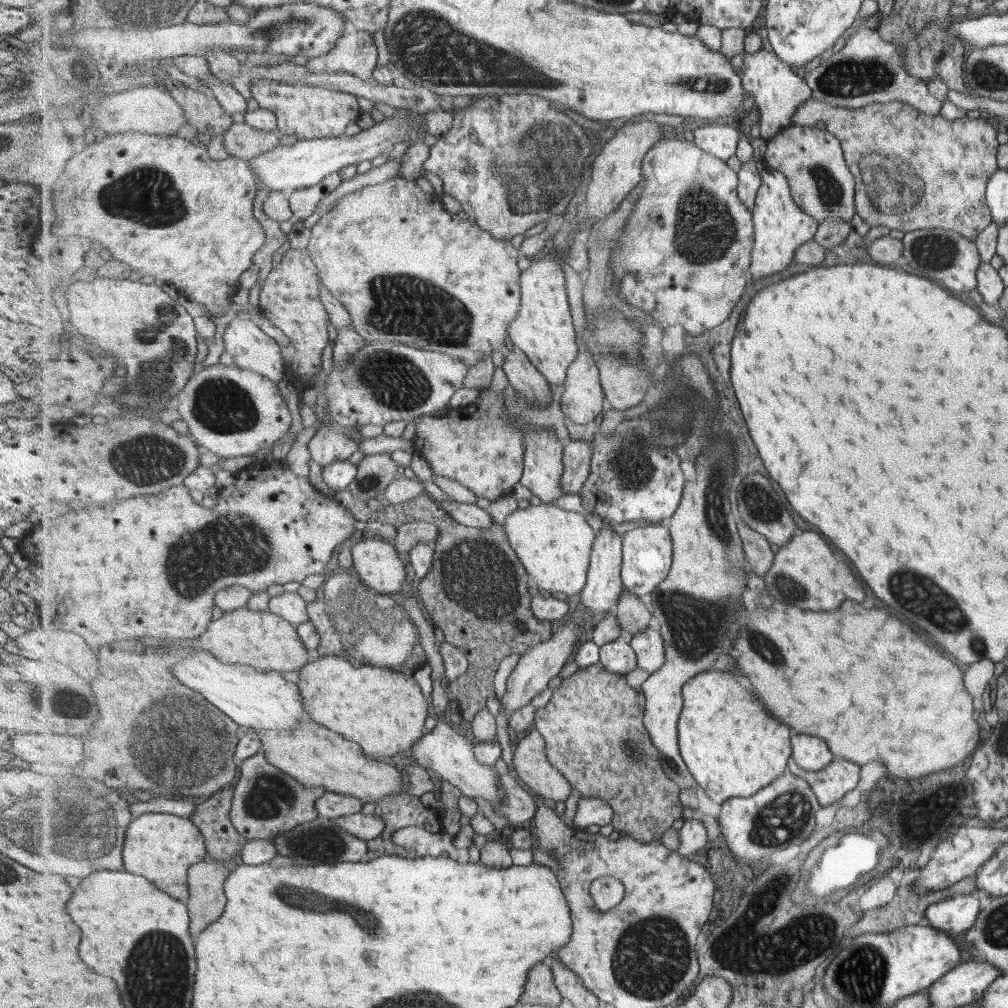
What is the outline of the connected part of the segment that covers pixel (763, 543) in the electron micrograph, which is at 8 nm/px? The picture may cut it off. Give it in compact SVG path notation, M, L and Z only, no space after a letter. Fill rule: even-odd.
M742 519L738 521L738 532L744 545L749 567L764 578L767 571L773 569L779 547L768 543L768 539L763 534L752 530Z

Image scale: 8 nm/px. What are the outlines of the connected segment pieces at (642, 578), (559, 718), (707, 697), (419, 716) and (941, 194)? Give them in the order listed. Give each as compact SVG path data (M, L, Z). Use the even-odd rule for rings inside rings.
M668 524L648 525L629 530L623 536L624 560L622 582L624 589L642 598L649 599L650 595L663 583L673 567L673 540Z
M599 662L587 668L580 668L573 676L564 679L554 690L551 701L545 707L537 709L534 728L541 732L547 742L547 756L551 764L557 766L561 774L565 774L565 778L571 782L573 789L579 790L581 797L598 797L610 804L619 798L619 802L623 800L623 804L625 802L633 804L633 800L641 800L641 788L645 798L651 798L651 790L655 790L651 786L657 786L657 790L665 794L667 800L673 800L669 804L671 808L677 810L673 816L675 820L679 820L683 807L680 802L682 789L677 782L673 784L667 780L669 774L663 772L659 764L659 752L653 746L651 734L645 726L646 704L647 698L642 687L631 688L624 675L612 673Z
M720 670L705 671L695 675L685 683L684 710L679 719L679 744L681 756L685 758L695 780L706 795L715 803L723 804L731 798L753 796L761 788L773 783L787 771L787 760L793 756L791 732L785 724L773 720L763 706L757 702L755 694L737 676Z
M324 656L303 666L298 671L296 684L299 694L303 696L303 708L309 715L308 719L341 733L347 740L356 742L367 758L389 761L391 756L403 750L410 750L417 740L426 734L425 722L429 714L429 702L411 673L390 666L357 667L339 656Z
M891 101L886 104L873 103L864 108L853 110L853 144L845 142L847 136L837 136L837 138L841 141L848 166L852 169L853 177L856 179L856 214L863 217L871 227L884 225L886 229L895 228L903 233L917 229L942 228L960 233L967 240L973 241L985 227L989 226L991 220L989 220L989 209L987 198L984 196L984 189L988 179L997 170L997 147L1000 145L996 140L996 131L982 117L978 117L977 119L962 117L956 120L946 120L940 115L929 117L923 112L918 112L917 108L912 108L911 105L898 101Z

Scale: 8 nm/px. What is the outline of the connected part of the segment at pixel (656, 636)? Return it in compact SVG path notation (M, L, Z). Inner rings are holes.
M647 628L629 639L637 654L639 668L652 675L666 663L664 637L661 631Z

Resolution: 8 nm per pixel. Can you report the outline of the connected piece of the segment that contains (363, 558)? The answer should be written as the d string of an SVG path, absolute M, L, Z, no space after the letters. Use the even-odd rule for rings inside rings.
M366 535L352 552L354 568L367 585L389 596L401 591L407 570L387 538Z

